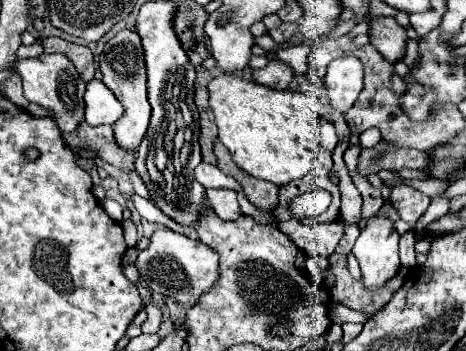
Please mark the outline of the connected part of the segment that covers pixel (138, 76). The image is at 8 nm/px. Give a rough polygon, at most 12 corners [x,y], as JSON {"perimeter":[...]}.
{"perimeter":[[119,30],[103,48],[103,84],[123,104],[115,140],[137,150],[149,126],[141,40]]}

